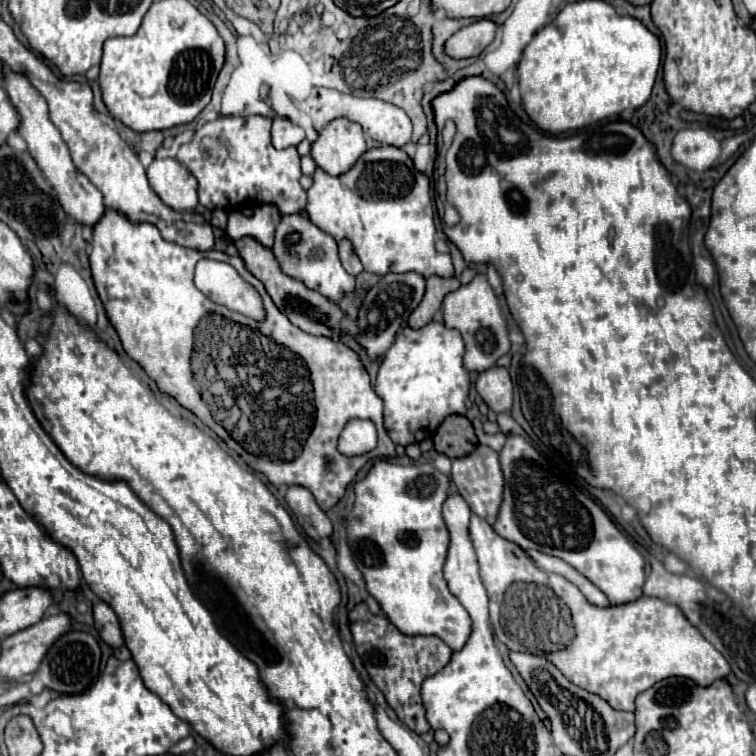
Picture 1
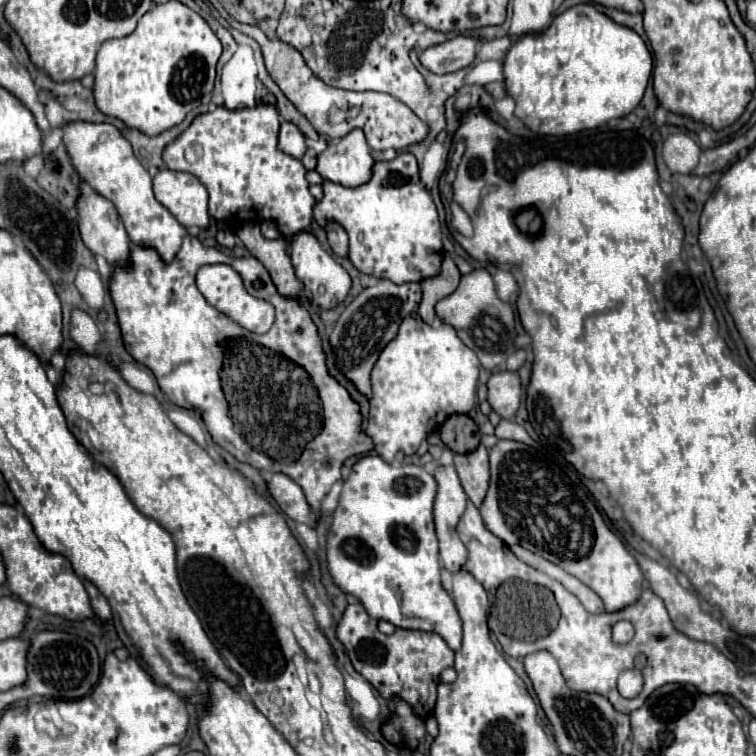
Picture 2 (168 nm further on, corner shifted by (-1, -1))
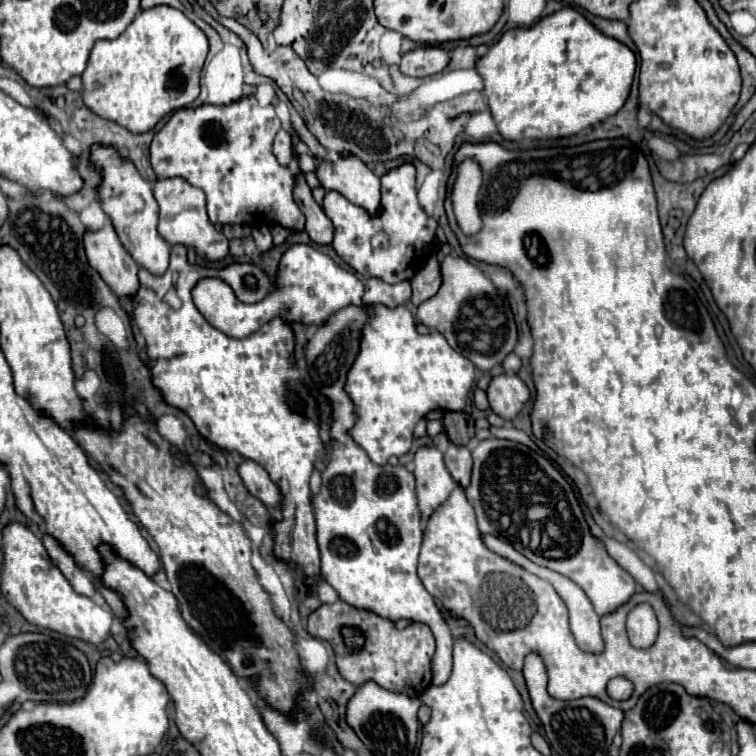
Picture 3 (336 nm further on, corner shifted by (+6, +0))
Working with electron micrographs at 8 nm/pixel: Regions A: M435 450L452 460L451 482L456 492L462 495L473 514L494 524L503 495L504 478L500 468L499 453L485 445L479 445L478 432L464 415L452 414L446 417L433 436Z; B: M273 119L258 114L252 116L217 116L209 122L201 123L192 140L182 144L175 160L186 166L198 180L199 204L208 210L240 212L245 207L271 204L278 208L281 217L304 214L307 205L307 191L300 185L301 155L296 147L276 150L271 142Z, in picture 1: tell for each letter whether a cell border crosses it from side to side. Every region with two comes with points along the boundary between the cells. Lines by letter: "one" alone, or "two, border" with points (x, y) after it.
A: two, border (478, 444), (468, 454), (452, 459)
B: one

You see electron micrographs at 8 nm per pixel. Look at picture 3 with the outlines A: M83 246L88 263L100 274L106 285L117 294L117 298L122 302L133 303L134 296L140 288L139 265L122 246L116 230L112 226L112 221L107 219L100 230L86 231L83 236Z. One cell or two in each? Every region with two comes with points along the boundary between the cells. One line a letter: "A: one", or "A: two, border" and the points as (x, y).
A: one

